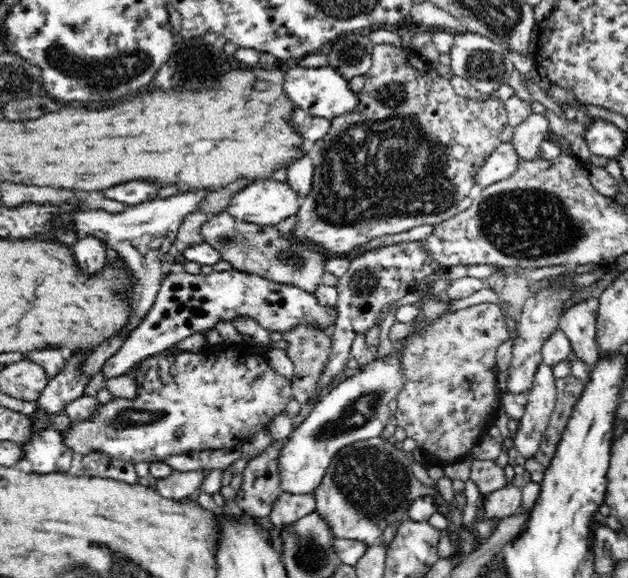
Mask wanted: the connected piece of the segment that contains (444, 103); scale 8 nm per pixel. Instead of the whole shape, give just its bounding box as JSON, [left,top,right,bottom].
[290,44,508,257]

